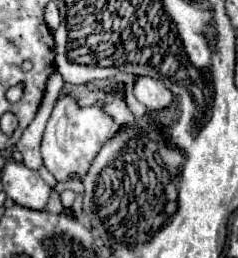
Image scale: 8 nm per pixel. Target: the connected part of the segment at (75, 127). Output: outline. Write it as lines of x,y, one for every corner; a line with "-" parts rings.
63,95
55,107
53,113
47,121
43,143
41,143
41,155
45,167
55,175
57,181
67,181
67,179
81,179
99,149
109,141
109,137
115,133
115,123
113,119
101,111
99,105
83,107
79,109
75,101
69,95

